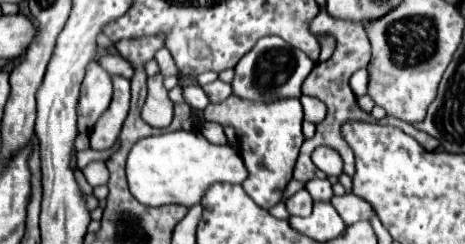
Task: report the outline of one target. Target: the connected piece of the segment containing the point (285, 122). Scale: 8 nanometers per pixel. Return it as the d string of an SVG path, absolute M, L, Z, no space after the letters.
M232 94L228 100L220 104L210 104L204 110L206 120L218 122L222 126L232 126L238 136L238 152L248 168L248 178L242 182L244 190L250 198L270 210L278 202L282 202L284 188L292 180L292 170L296 158L300 154L300 146L304 144L302 134L302 104L296 98L280 98L280 100L246 100Z

